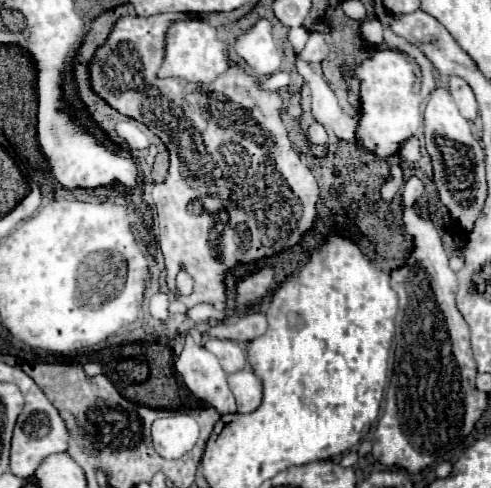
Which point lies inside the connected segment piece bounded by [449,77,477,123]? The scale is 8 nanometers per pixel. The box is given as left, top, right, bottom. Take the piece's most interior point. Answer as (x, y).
(463, 96)

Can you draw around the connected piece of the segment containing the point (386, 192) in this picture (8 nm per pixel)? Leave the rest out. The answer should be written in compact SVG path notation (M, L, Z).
M391 165L389 175L383 179L383 185L381 185L381 197L385 201L391 201L399 193L401 185L403 185L403 169L401 165Z

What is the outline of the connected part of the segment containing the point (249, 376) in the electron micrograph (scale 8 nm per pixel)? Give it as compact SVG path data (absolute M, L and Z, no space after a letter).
M249 367L231 373L227 377L227 383L235 395L239 413L251 413L259 407L259 403L263 399L263 387Z

